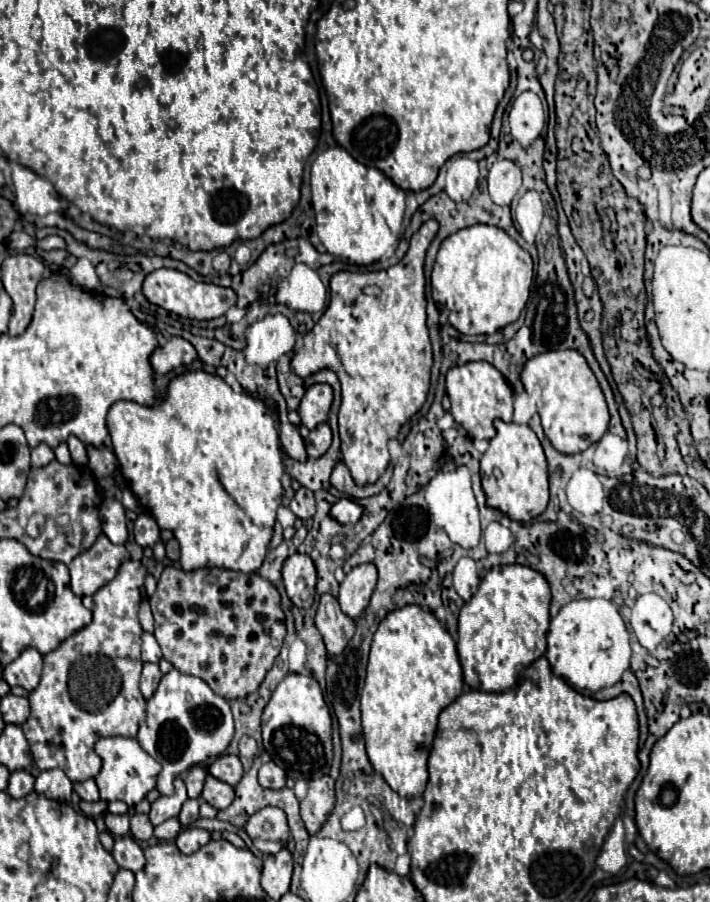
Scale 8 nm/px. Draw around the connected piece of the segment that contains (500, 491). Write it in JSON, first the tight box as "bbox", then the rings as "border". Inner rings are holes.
{"bbox":[480,419,548,521],"border":[[[496,419],[494,427],[498,433],[490,441],[488,451],[480,461],[482,489],[486,493],[488,507],[500,509],[514,521],[530,521],[538,517],[548,505],[548,467],[544,449],[528,425],[504,423]]]}

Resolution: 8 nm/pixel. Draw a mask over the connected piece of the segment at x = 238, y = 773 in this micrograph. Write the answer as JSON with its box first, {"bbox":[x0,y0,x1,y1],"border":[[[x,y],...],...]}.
{"bbox":[208,755,242,785],"border":[[[220,755],[210,767],[208,773],[228,785],[236,785],[242,777],[242,763],[238,755]]]}

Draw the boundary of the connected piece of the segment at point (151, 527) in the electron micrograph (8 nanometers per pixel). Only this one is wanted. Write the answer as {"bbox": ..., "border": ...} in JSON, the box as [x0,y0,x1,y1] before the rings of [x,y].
{"bbox":[134,513,160,547],"border":[[[148,513],[138,515],[138,519],[134,521],[134,537],[136,537],[136,543],[142,547],[156,545],[160,541],[160,527],[156,519]]]}

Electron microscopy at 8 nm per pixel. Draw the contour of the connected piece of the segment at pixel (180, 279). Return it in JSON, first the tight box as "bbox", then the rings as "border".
{"bbox":[142,267,238,319],"border":[[[164,267],[152,271],[146,277],[142,289],[144,289],[144,295],[150,303],[160,305],[166,311],[172,311],[172,313],[186,317],[186,319],[216,319],[216,317],[224,315],[230,307],[234,307],[238,301],[236,293],[228,287],[220,287],[220,285],[204,283],[204,281],[194,281],[190,275],[186,275],[182,271],[164,269]]]}

